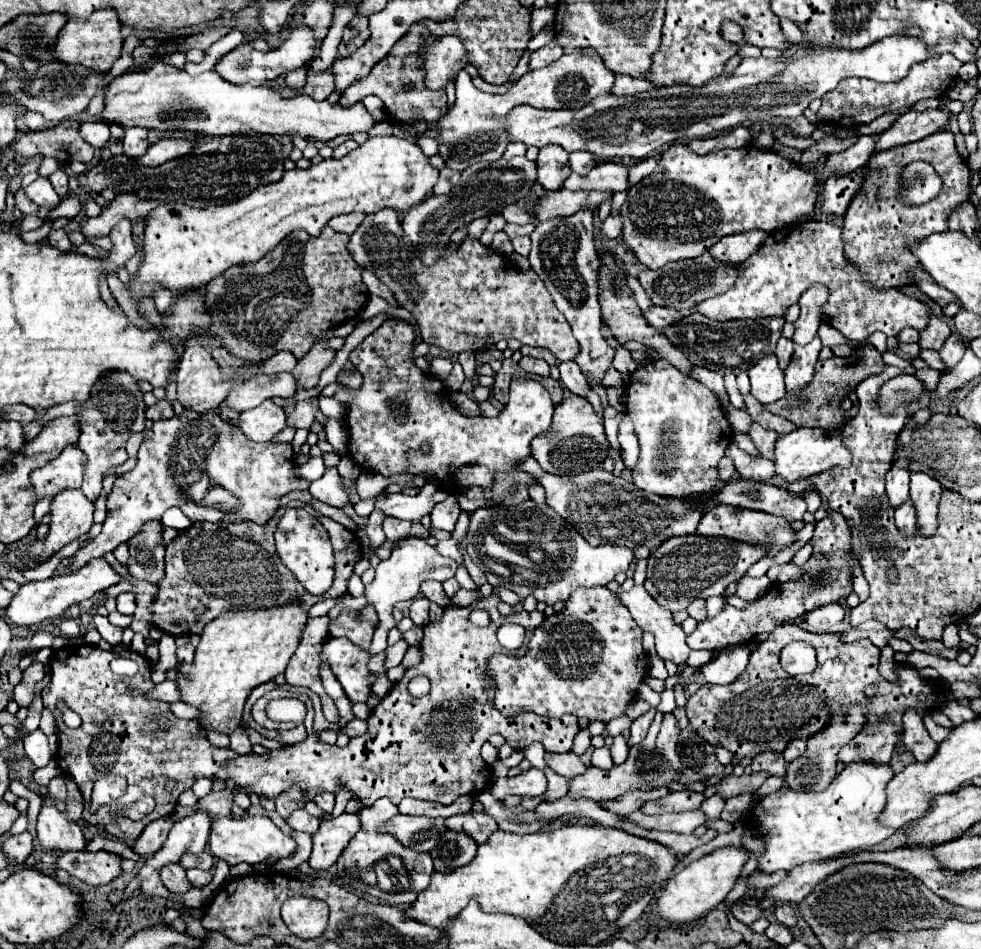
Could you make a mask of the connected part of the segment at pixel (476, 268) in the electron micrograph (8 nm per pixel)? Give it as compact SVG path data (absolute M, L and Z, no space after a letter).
M384 208L364 218L364 222L348 238L348 252L354 256L358 266L372 270L380 278L380 282L392 290L396 302L402 308L410 310L418 318L422 340L428 344L436 344L446 352L452 354L464 350L478 352L490 344L496 344L498 340L510 340L510 338L516 338L522 344L542 346L550 350L558 360L572 360L580 352L580 346L572 336L572 328L568 326L564 314L556 310L556 304L550 292L546 290L544 282L538 278L538 274L534 270L520 272L506 256L496 254L492 248L480 244L478 240L466 238L460 244L458 252L446 250L444 258L440 258L440 262L428 268L420 262L420 258L416 258L412 246L408 246L396 210Z

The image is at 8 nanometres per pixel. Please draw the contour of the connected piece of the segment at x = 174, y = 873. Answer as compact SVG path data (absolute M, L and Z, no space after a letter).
M168 864L160 870L162 884L172 892L188 892L192 886L184 876L184 868L180 864Z

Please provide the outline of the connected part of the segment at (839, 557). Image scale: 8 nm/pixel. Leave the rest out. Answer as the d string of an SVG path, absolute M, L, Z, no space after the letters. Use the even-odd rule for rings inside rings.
M838 512L828 514L824 520L820 520L814 528L812 536L814 554L812 558L802 566L804 576L796 582L784 582L784 584L772 584L768 594L746 608L734 608L724 606L724 610L712 618L704 620L696 626L696 630L688 636L688 646L692 650L710 650L720 652L728 646L744 644L756 638L756 634L772 632L782 622L794 620L798 616L804 616L812 612L814 608L826 606L828 602L840 602L852 592L852 572L850 572L850 530L846 524L846 518ZM822 554L822 558L818 556Z

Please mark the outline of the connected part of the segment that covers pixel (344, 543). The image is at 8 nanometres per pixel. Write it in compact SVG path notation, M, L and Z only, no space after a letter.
M320 518L326 522L332 546L334 546L334 556L336 556L336 578L334 584L330 586L328 592L324 592L324 600L326 598L340 598L346 594L346 580L352 574L354 564L362 558L362 550L360 550L360 542L356 538L354 532L346 530L342 524L330 520L330 518Z

